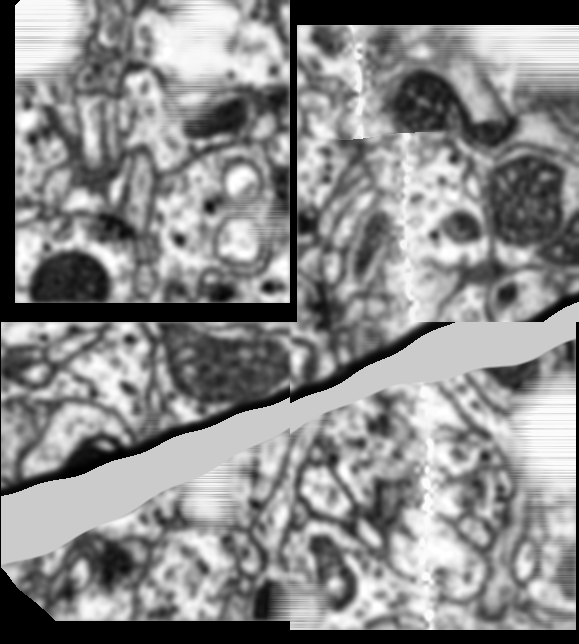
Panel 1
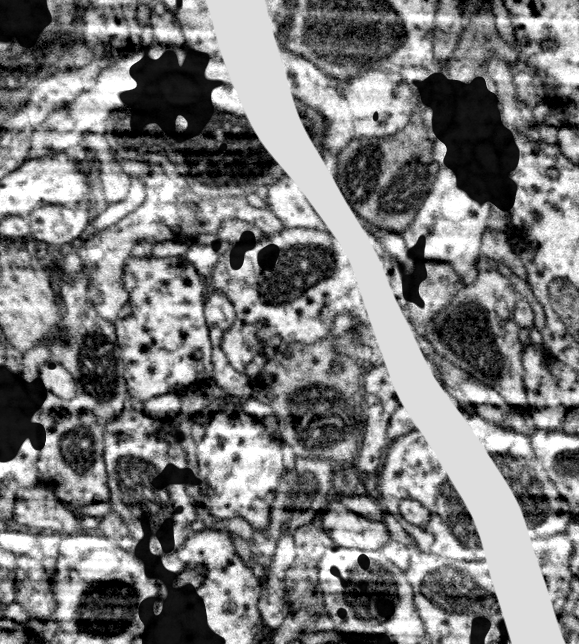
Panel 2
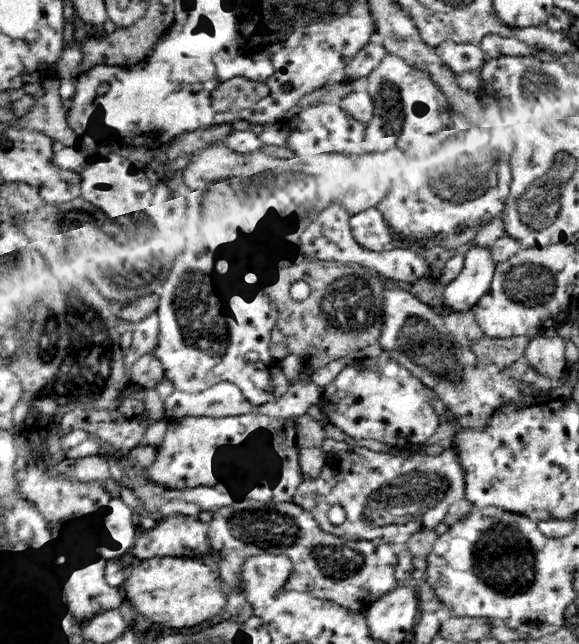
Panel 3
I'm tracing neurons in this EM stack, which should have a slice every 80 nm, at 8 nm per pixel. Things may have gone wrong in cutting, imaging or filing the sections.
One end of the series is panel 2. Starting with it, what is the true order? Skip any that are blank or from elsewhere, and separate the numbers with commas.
2, 3, 1

